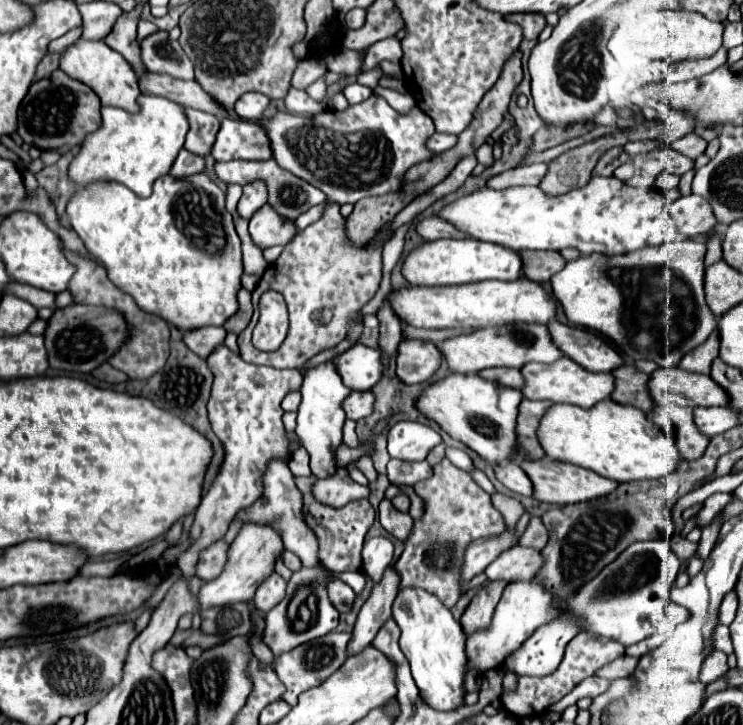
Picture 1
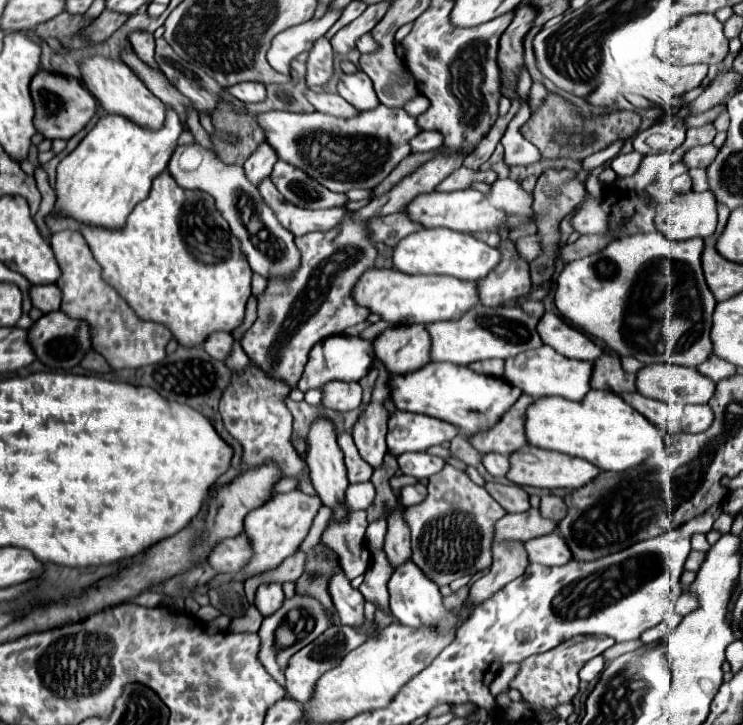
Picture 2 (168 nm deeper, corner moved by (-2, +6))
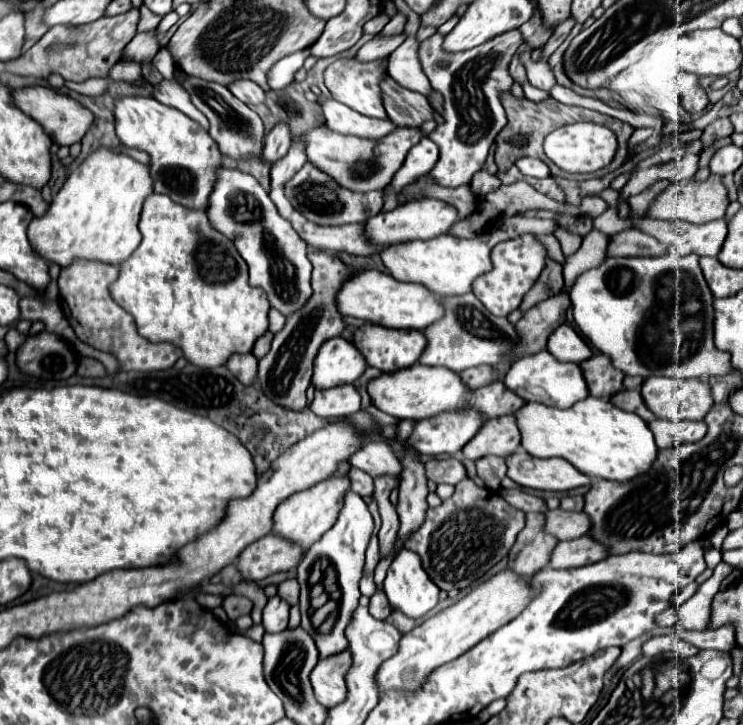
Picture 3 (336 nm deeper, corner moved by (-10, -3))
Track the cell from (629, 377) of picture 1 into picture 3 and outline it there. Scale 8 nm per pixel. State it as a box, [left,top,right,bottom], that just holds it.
[579,353,623,399]

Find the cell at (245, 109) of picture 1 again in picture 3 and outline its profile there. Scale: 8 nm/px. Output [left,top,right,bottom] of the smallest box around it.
[227,79,265,107]

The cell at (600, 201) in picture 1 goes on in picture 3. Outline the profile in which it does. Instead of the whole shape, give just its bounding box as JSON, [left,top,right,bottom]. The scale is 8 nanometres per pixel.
[363,199,457,245]

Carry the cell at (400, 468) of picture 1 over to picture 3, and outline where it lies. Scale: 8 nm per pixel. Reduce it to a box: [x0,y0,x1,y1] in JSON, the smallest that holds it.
[425,457,467,485]

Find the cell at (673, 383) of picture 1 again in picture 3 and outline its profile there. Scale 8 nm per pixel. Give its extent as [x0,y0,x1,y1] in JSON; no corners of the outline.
[641,377,713,421]

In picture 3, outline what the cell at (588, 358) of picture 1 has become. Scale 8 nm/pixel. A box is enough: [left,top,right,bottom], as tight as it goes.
[547,325,591,363]

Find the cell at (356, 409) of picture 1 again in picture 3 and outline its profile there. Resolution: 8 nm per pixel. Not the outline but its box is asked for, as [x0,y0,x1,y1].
[309,383,361,419]

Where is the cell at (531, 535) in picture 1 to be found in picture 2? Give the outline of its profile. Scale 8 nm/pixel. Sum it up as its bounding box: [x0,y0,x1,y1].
[539,496,565,522]

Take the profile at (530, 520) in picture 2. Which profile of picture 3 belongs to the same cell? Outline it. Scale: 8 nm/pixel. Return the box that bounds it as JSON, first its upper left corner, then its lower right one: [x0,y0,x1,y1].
[545,509,591,541]

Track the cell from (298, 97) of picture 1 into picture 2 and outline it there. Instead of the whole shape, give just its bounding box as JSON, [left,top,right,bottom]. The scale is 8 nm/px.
[305,90,357,116]

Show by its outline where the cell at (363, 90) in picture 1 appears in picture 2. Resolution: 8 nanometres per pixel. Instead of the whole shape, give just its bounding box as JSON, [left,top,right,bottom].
[337,70,379,110]

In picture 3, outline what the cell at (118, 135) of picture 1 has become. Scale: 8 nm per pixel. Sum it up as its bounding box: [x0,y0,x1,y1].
[27,149,151,269]

